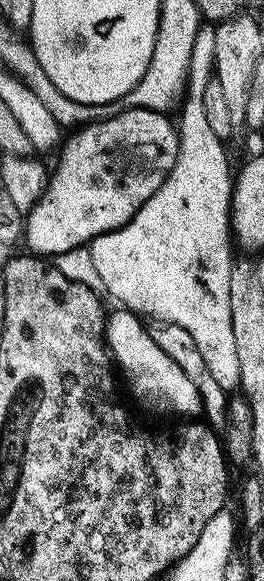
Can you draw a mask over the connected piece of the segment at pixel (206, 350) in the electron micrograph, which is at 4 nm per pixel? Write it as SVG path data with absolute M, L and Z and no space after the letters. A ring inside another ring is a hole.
M204 23L196 31L196 39L192 42L192 59L188 63L186 91L184 100L180 105L182 118L177 118L176 121L176 128L178 130L178 157L174 161L172 171L164 179L161 187L142 204L142 208L134 212L134 216L126 224L118 229L102 233L99 237L95 237L93 241L89 242L88 250L90 249L90 261L94 264L94 269L98 272L98 277L102 280L103 287L118 300L117 304L119 306L131 311L137 311L147 318L149 318L148 316L154 317L150 319L158 323L169 323L184 327L184 331L188 331L188 335L192 335L192 339L196 339L196 347L200 347L200 355L204 355L204 363L208 363L208 371L212 371L216 383L220 383L220 387L224 387L227 391L234 391L240 386L240 358L236 355L236 338L232 336L232 307L230 306L230 267L232 264L232 256L230 257L230 241L232 245L230 202L232 194L230 192L233 191L234 185L230 182L230 161L226 158L227 146L212 131L212 126L209 125L208 118L206 118L204 112L204 87L208 87L208 83L214 77L215 55L216 35L214 34L214 25Z

